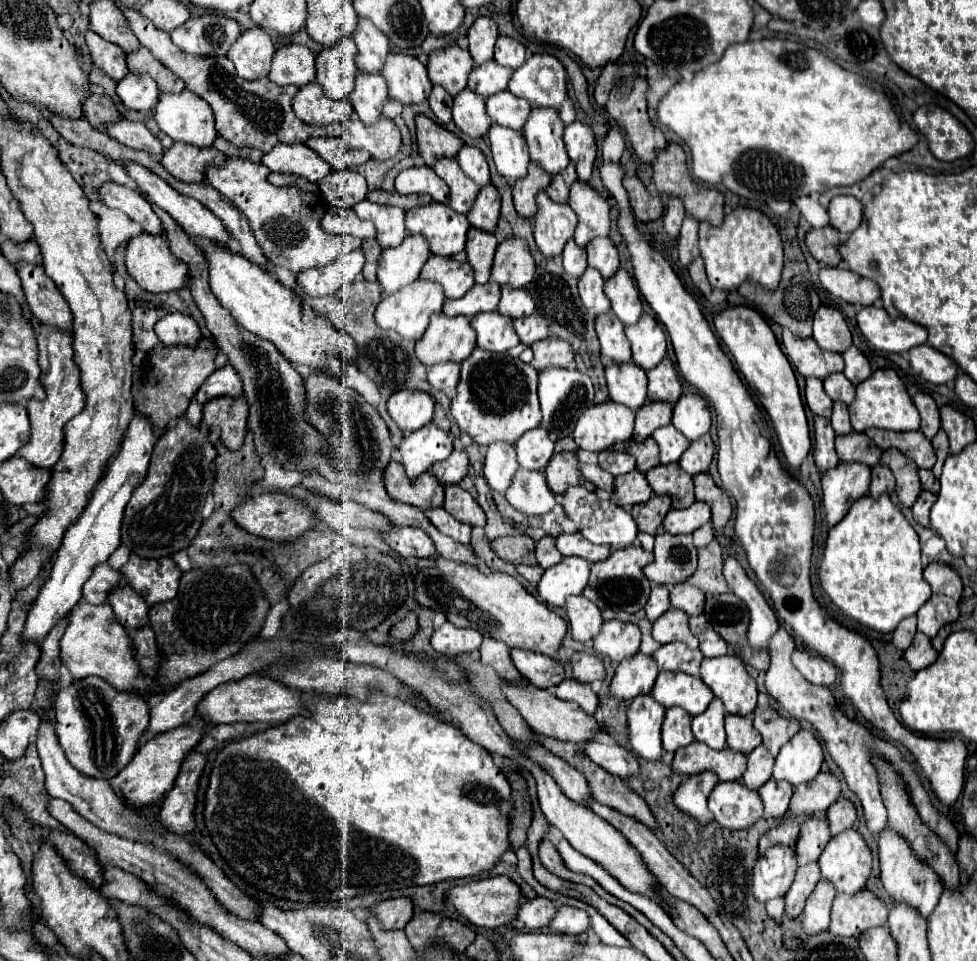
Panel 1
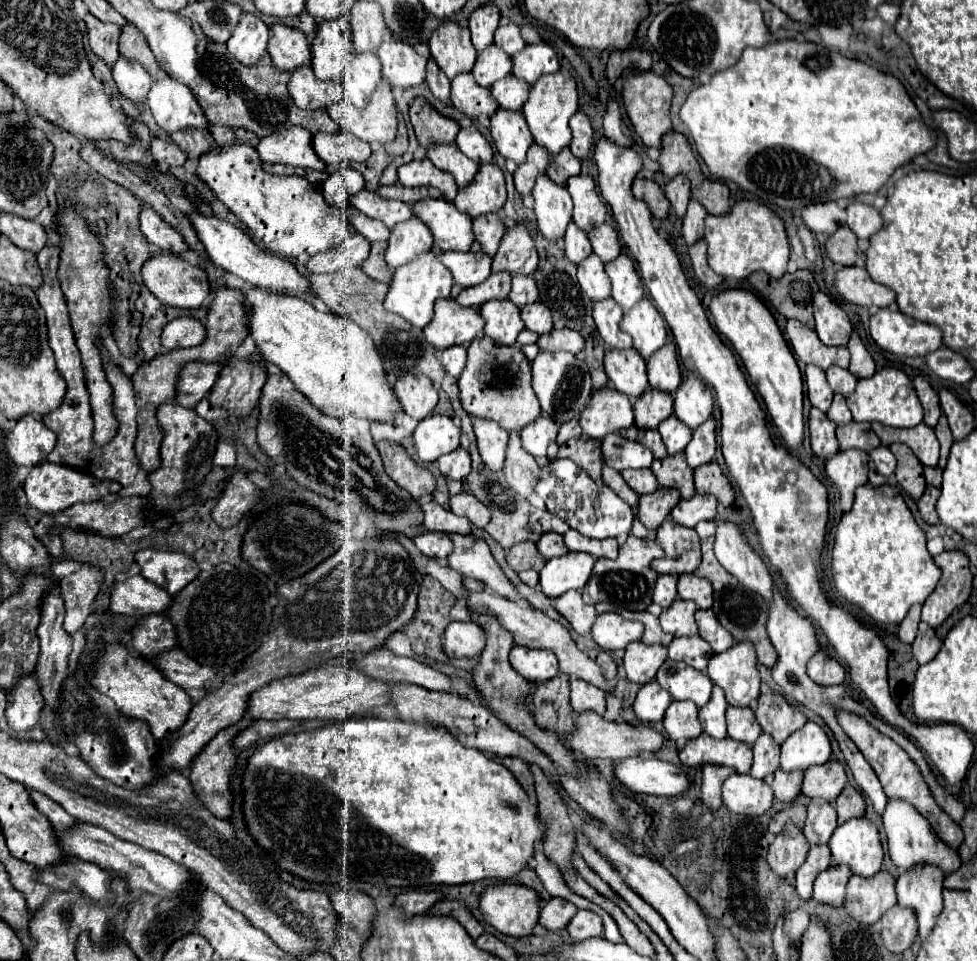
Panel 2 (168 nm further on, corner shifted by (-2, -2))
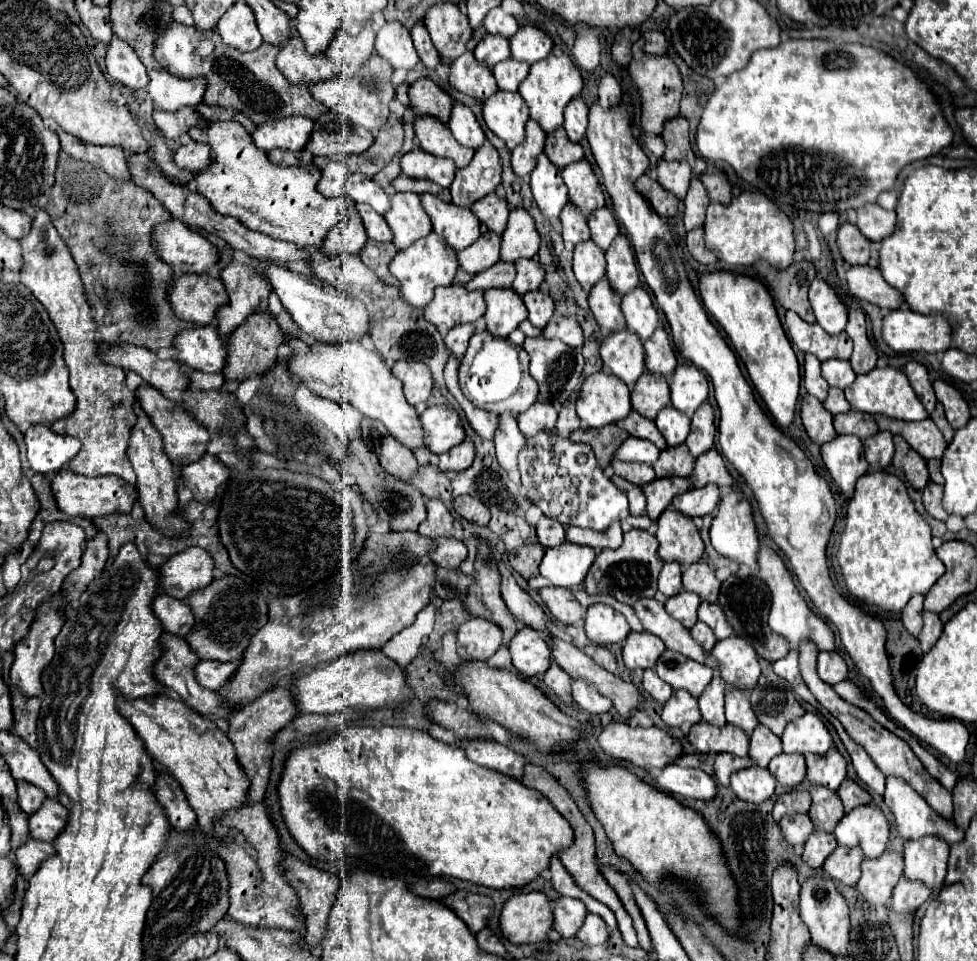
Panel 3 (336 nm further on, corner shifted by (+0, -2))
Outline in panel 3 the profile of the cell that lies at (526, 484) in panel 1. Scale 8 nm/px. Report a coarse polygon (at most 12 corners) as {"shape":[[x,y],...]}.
{"shape":[[501,414],[495,448],[501,468],[517,470],[525,436],[517,418]]}

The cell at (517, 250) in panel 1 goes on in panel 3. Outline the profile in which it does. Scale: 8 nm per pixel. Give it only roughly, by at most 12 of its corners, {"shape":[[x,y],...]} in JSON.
{"shape":[[513,208],[501,260],[533,258],[539,232],[525,208]]}

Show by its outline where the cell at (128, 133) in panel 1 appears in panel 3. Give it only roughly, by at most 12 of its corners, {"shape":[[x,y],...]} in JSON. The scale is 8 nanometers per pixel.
{"shape":[[187,140],[173,156],[177,166],[203,172],[213,162],[211,148]]}

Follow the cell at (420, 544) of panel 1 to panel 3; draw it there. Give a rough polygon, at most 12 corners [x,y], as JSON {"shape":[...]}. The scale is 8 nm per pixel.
{"shape":[[437,538],[431,558],[437,566],[459,568],[467,548],[455,538]]}

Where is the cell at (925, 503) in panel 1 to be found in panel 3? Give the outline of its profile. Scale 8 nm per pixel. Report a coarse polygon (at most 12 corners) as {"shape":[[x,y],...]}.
{"shape":[[929,482],[923,506],[933,518],[947,520],[943,510],[943,486]]}

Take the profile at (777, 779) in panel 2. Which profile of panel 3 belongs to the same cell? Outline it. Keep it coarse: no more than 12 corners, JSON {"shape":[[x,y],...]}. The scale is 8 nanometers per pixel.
{"shape":[[779,754],[769,762],[777,782],[795,788],[805,778],[801,754]]}

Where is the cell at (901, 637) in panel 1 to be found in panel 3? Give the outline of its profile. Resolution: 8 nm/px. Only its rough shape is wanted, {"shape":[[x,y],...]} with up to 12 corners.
{"shape":[[911,596],[903,624],[913,636],[923,628],[923,598]]}

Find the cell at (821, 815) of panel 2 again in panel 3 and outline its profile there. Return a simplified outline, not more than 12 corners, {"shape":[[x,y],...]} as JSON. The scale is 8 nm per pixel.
{"shape":[[811,786],[811,820],[833,832],[843,818],[837,792]]}

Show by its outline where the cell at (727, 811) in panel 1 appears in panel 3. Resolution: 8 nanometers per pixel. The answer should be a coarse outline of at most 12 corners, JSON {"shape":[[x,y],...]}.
{"shape":[[749,766],[731,776],[733,792],[745,802],[769,800],[775,776]]}

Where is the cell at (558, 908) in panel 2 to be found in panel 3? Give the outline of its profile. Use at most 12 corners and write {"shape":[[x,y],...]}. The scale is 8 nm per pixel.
{"shape":[[577,898],[555,900],[553,928],[573,938],[587,908]]}

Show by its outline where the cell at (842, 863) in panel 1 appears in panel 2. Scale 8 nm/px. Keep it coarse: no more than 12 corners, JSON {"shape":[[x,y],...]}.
{"shape":[[853,818],[835,828],[835,866],[869,878],[881,870],[877,826]]}

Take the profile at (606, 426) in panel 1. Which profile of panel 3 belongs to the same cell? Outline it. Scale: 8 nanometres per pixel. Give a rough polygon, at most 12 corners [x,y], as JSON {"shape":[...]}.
{"shape":[[611,372],[583,380],[577,414],[603,428],[631,410],[627,384]]}

